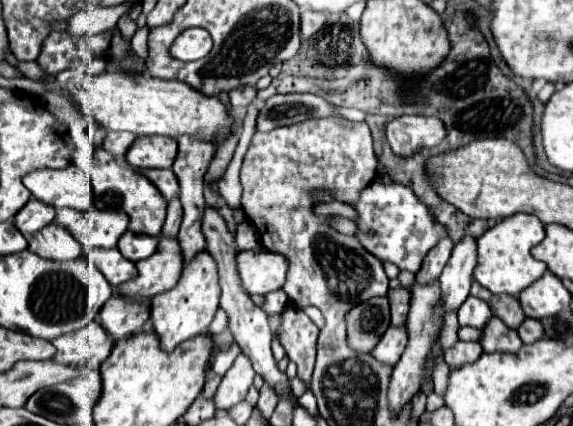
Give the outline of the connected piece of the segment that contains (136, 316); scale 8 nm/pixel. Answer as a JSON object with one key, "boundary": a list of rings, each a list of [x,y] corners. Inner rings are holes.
{"boundary":[[[114,294],[104,304],[104,310],[100,310],[98,320],[108,330],[112,340],[118,342],[120,338],[144,330],[144,324],[150,318],[148,306],[150,302],[144,302],[144,306],[140,306],[140,302],[128,302],[128,298],[120,298],[118,294]]]}

